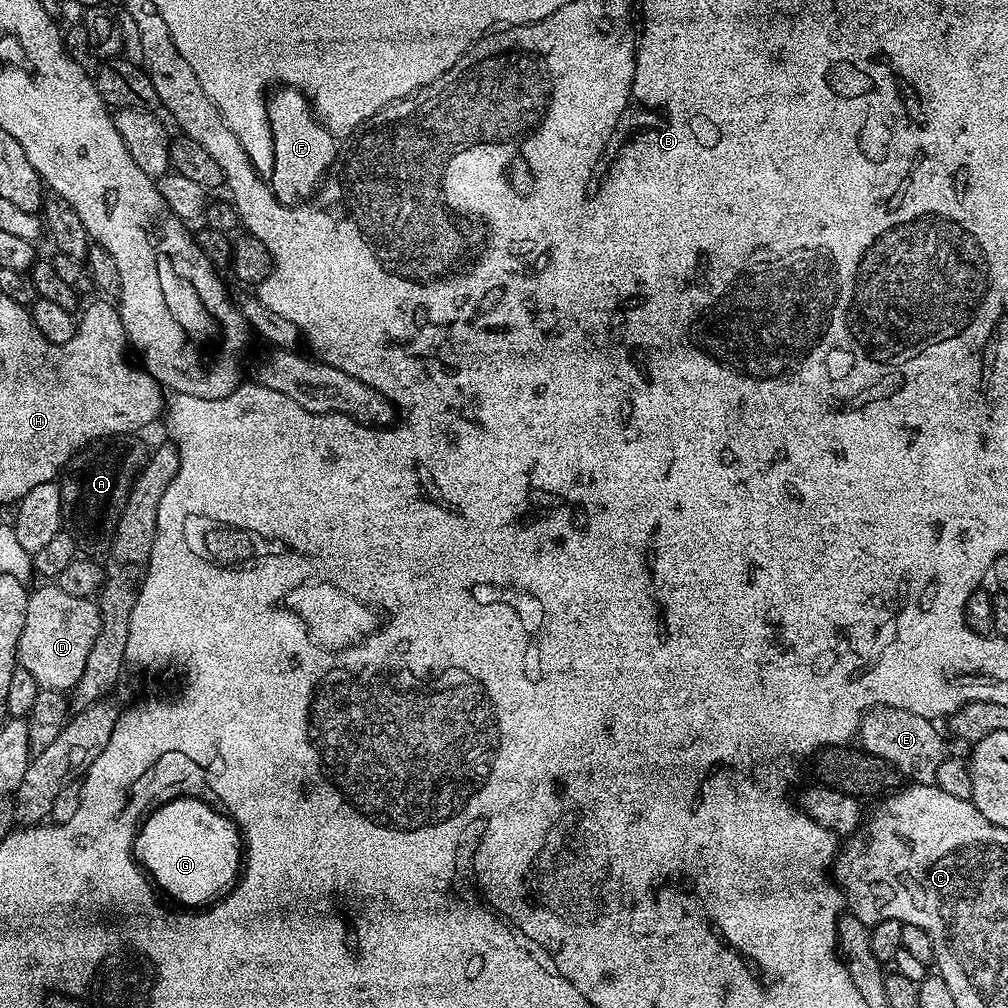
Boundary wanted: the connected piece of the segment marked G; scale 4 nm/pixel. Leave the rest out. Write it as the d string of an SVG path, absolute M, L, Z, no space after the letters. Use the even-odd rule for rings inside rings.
M172 800L157 812L149 811L132 841L132 852L136 863L151 877L155 887L161 893L169 892L180 906L211 905L237 883L242 872L242 837L235 823L223 811L215 812L200 800Z

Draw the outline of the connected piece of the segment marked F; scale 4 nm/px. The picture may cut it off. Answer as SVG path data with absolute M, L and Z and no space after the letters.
M280 88L268 100L270 130L274 134L274 162L270 173L272 193L284 204L291 205L313 195L331 169L338 151L335 141L311 125L312 116L301 110L301 104L300 95L294 88Z

